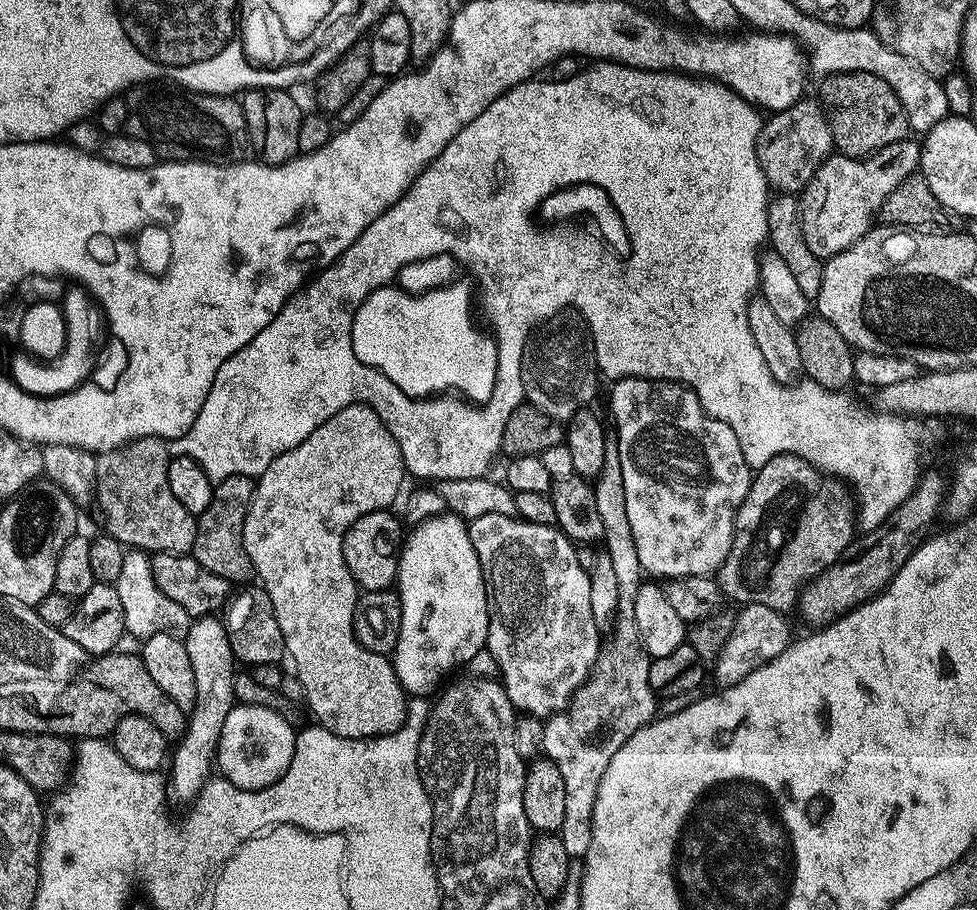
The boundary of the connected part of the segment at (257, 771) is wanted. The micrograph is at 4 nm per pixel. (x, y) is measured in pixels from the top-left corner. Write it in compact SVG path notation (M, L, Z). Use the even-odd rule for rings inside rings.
M237 703L222 722L222 734L216 747L215 767L219 775L229 780L235 788L262 790L278 782L286 774L294 758L297 729L274 710L266 706Z

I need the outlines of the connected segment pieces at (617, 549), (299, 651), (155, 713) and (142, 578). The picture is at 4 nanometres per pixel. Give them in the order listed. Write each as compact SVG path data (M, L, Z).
M609 438L606 442L606 460L602 462L594 487L598 518L602 518L604 531L602 548L610 554L610 563L618 581L616 615L610 625L612 633L609 636L607 633L601 643L592 673L572 695L567 708L547 717L542 745L543 755L558 766L566 786L566 814L562 817L558 835L569 858L582 858L590 848L594 802L598 798L602 774L606 774L606 766L610 766L610 758L622 750L625 742L639 728L652 723L658 703L658 697L650 686L652 660L642 646L638 626L634 622L634 598L638 598L642 569L630 534L630 522L626 519L626 490L622 486L622 462L615 439Z
M351 404L338 410L338 414L334 414L334 418L326 418L326 422L322 422L322 426L318 426L318 430L314 430L314 434L310 434L310 438L303 440L298 447L286 450L281 456L274 458L274 462L270 462L270 466L266 466L266 470L255 481L256 489L252 495L250 510L246 514L246 526L244 527L246 554L250 554L250 562L254 562L255 579L270 594L270 602L274 602L274 614L278 618L278 626L282 626L284 651L287 659L289 661L292 659L292 664L296 667L293 668L295 676L302 682L306 708L308 704L309 710L320 719L317 720L319 727L329 728L331 732L342 738L370 740L373 736L390 734L404 724L406 693L404 687L398 682L391 659L388 656L379 656L366 650L356 641L356 635L352 629L352 619L356 609L358 589L356 579L350 574L350 570L346 566L346 558L342 554L342 542L348 527L362 514L391 509L393 507L391 504L395 502L396 495L399 494L400 487L404 484L404 476L406 477L406 469L402 450L393 438L391 430L382 422L380 415L369 404Z
M125 650L108 653L107 656L98 656L95 667L90 672L84 673L76 681L76 692L82 696L82 718L84 726L78 730L78 738L107 737L118 726L118 722L127 716L141 716L150 718L158 730L162 730L164 737L169 742L179 741L184 731L188 729L188 716L171 698L166 698L166 693L150 678L146 666L140 661L139 655L132 656Z
M139 550L125 551L122 558L122 570L118 574L115 585L118 599L122 601L124 615L124 630L129 637L137 636L140 642L146 641L154 634L170 634L183 638L188 632L190 617L178 602L166 598L162 590L158 590L158 582L154 582L152 561L149 553Z

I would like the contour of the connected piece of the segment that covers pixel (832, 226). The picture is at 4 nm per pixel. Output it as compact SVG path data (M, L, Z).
M915 139L899 140L863 158L832 154L823 160L798 196L802 234L811 252L821 258L837 256L870 231L882 202L919 169L922 144Z

